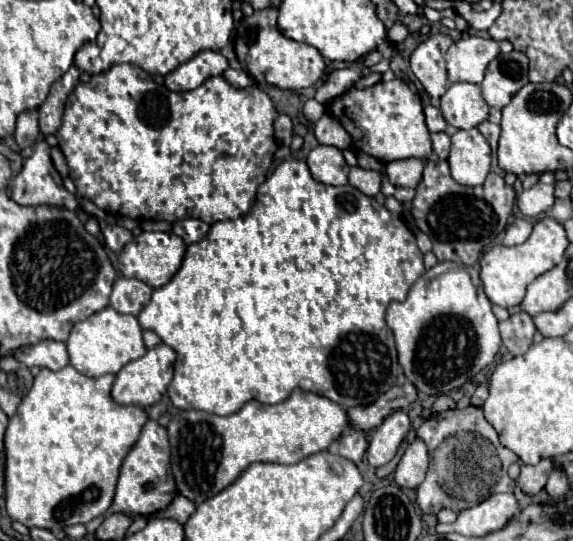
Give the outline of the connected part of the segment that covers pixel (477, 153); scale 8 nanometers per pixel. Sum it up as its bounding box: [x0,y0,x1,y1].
[447,129,491,187]

